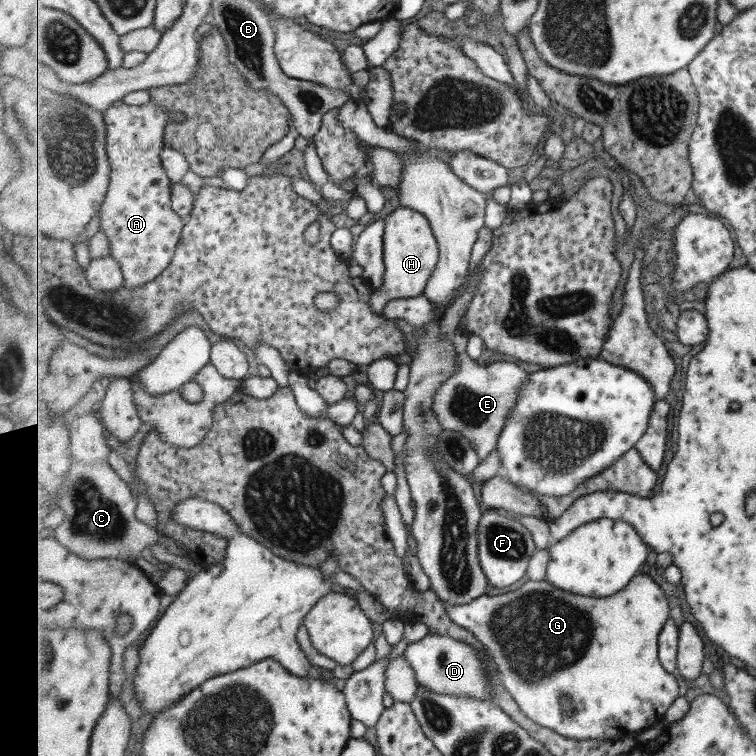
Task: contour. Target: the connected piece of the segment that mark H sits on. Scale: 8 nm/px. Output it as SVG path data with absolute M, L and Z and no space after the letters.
M400 206L389 213L384 221L386 271L381 288L374 291L371 299L375 314L383 313L386 304L394 298L410 299L423 296L440 259L438 239L425 214L413 208Z

